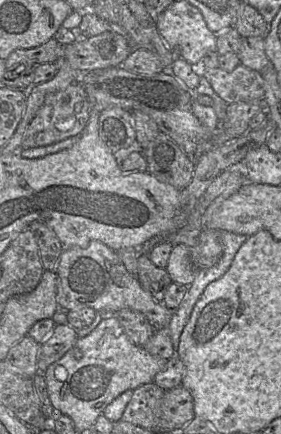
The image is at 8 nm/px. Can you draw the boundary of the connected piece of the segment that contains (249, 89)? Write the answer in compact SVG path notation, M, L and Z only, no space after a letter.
M240 64L231 72L219 67L201 72L227 104L264 100L264 79L258 71Z

